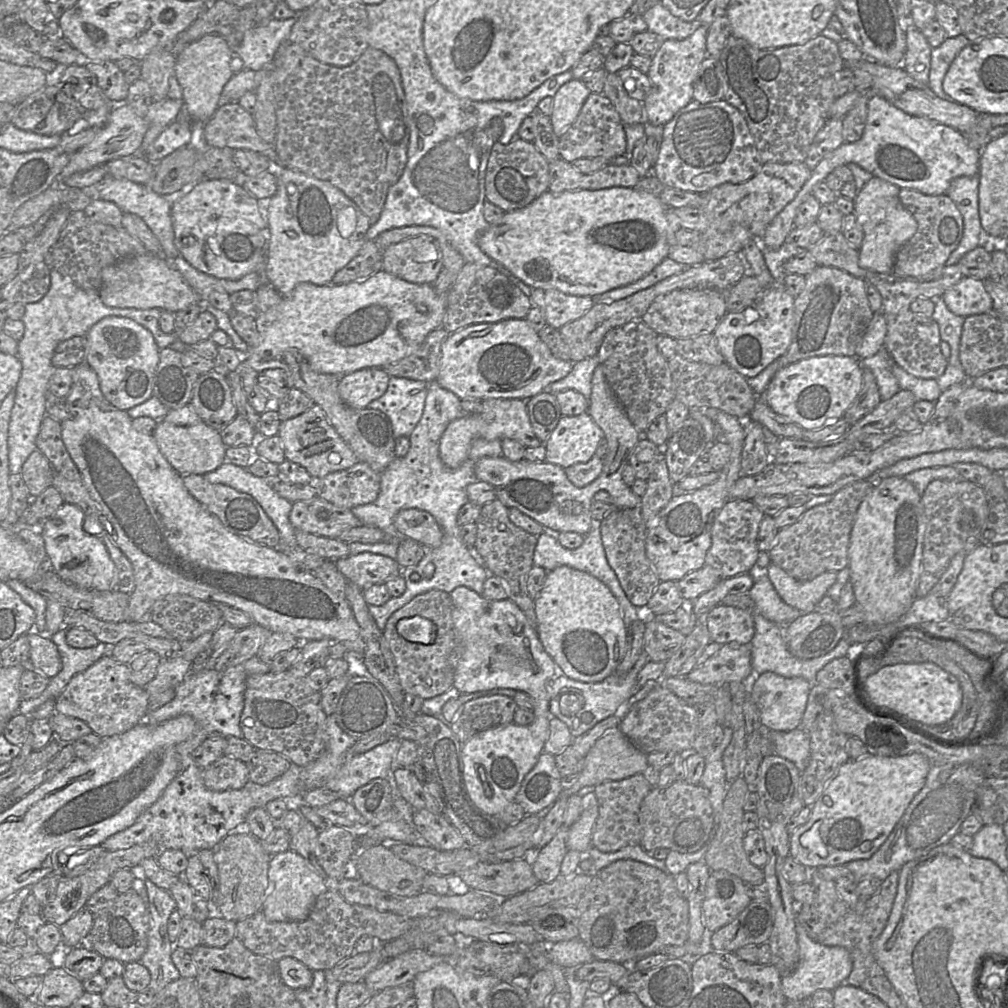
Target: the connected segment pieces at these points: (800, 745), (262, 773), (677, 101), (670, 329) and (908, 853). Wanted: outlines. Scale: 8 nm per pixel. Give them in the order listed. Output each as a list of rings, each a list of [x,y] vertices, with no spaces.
[[[796,728],[789,732],[770,731],[770,740],[774,744],[775,754],[785,758],[802,773],[809,764],[810,734]]]
[[[256,749],[248,762],[250,782],[264,785],[285,773],[291,761],[271,750]]]
[[[697,23],[696,29],[683,40],[664,40],[652,58],[647,73],[651,89],[647,94],[643,106],[644,120],[654,126],[664,126],[675,114],[693,100],[694,83],[698,76],[702,62],[710,57],[706,48],[708,26]]]
[[[680,289],[657,297],[641,320],[658,335],[679,340],[714,333],[727,313],[725,292],[717,289]]]
[[[971,764],[931,765],[923,788],[915,795],[905,813],[878,851],[867,860],[855,860],[845,865],[851,873],[854,883],[858,884],[862,880],[872,878],[883,881],[893,871],[899,871],[907,862],[928,854],[937,846],[950,843],[952,837],[960,831],[962,822],[971,814],[977,788],[984,779],[983,773]]]

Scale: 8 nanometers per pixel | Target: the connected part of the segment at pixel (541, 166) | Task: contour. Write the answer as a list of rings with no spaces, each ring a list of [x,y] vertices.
[[[516,138],[507,145],[495,143],[485,173],[485,197],[504,212],[522,209],[549,189],[549,163],[533,142]]]

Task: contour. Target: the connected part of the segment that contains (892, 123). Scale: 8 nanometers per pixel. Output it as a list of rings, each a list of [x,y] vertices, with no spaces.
[[[874,96],[868,101],[868,117],[862,138],[854,143],[844,143],[820,161],[796,197],[767,227],[760,241],[764,242],[766,249],[780,248],[795,228],[794,221],[802,203],[813,194],[818,184],[825,182],[827,176],[840,166],[855,163],[900,189],[917,190],[926,195],[941,195],[946,194],[955,178],[979,174],[980,159],[981,151],[971,147],[965,136],[954,128],[909,115],[883,97]]]

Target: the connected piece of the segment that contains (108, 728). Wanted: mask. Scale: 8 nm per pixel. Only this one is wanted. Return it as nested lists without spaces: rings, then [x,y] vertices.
[[[103,656],[88,669],[72,677],[56,699],[56,712],[78,718],[100,738],[122,734],[144,721],[147,714],[148,693],[131,681],[128,664]]]

